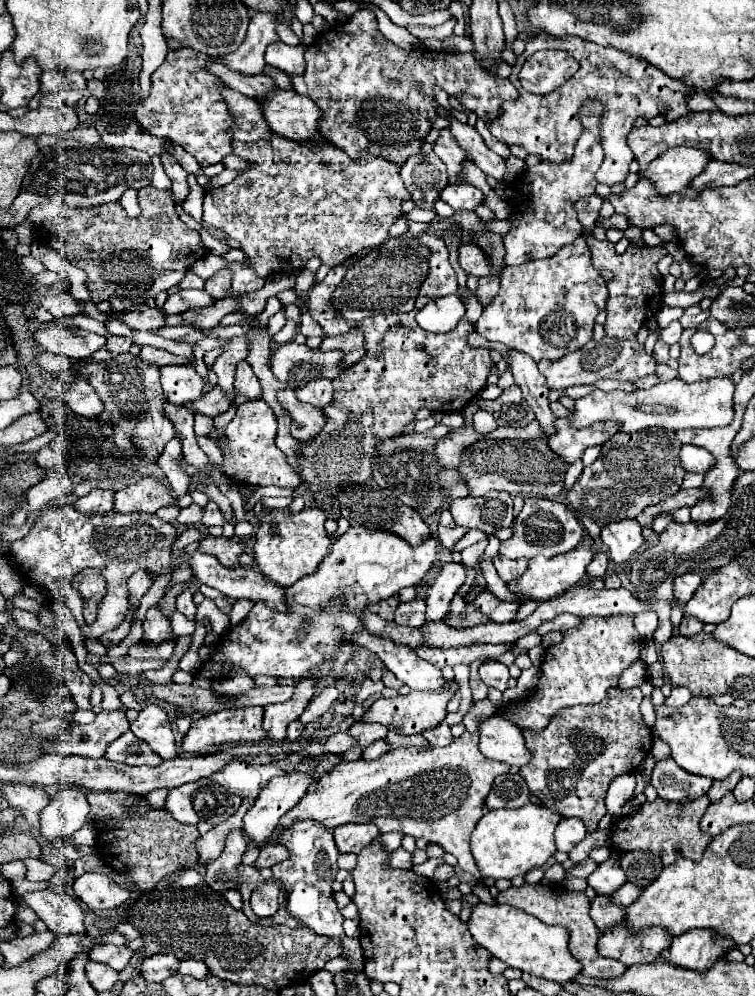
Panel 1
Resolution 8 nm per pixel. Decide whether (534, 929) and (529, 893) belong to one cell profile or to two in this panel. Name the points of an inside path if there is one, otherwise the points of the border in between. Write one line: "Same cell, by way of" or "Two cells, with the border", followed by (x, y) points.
Two cells, with the border (497, 903), (529, 912), (538, 920), (544, 922), (544, 924), (565, 926), (570, 933), (570, 952), (578, 959), (578, 962), (582, 963), (581, 973)

